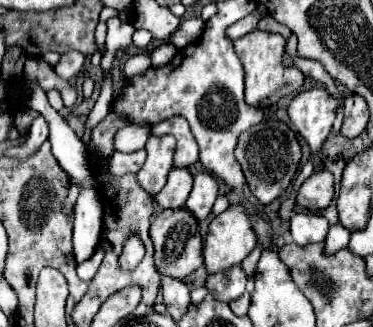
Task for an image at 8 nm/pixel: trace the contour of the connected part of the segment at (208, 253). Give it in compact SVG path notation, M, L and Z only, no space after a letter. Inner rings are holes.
M243 202L231 204L225 212L215 216L209 224L207 236L205 236L205 246L203 246L203 258L207 272L223 272L229 270L235 264L241 264L245 256L257 246L257 236L253 236L253 220L249 220L249 212Z

